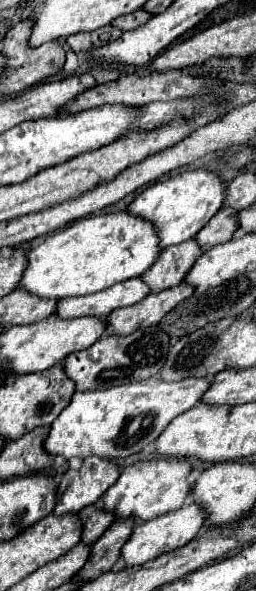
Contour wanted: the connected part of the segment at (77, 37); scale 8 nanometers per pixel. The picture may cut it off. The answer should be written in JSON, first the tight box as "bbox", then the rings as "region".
{"bbox":[65,31,100,53],"region":[[[96,31],[96,33],[90,34],[86,32],[80,32],[67,37],[65,41],[69,45],[70,49],[72,49],[72,51],[79,53],[92,49],[93,45],[96,47],[96,41],[94,41],[94,39],[96,39],[98,35],[100,35],[100,31]]]}

